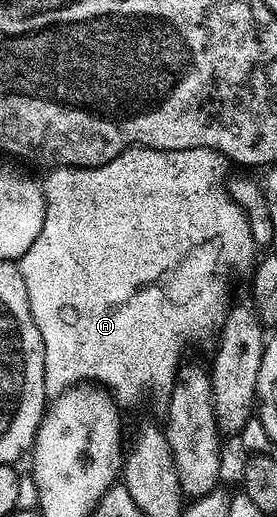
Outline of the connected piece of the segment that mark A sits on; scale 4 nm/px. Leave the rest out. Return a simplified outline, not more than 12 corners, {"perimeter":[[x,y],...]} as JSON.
{"perimeter":[[213,149],[43,178],[44,391],[167,398],[258,247]]}

